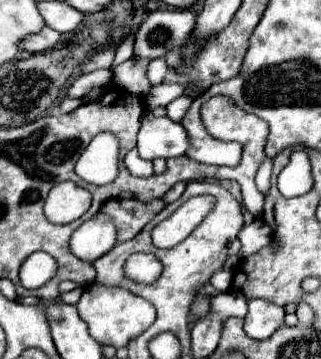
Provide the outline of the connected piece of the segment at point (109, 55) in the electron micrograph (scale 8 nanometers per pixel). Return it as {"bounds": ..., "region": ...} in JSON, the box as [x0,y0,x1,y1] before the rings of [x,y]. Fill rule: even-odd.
{"bounds":[82,44,116,74],"region":[[[112,44],[104,46],[100,52],[96,52],[96,54],[82,66],[82,74],[94,72],[94,70],[100,70],[100,68],[110,68],[112,62],[114,62],[114,50],[116,50],[116,46],[112,46]]]}

